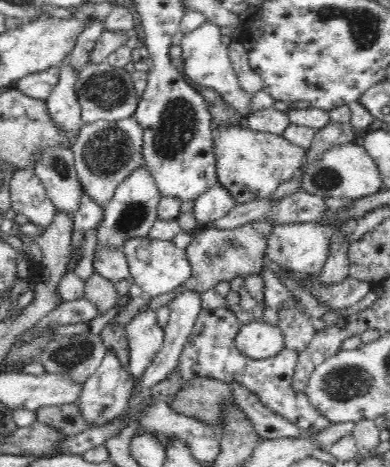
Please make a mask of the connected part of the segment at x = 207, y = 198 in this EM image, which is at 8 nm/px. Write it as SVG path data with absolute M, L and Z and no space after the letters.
M216 182L206 192L195 198L193 213L198 224L204 229L217 218L228 214L236 205L236 200L228 190L220 182Z

